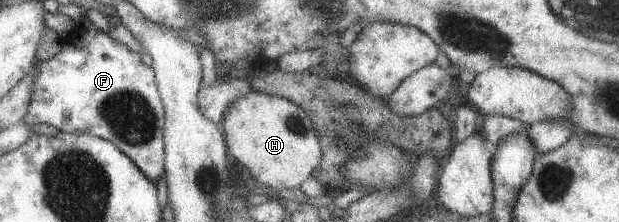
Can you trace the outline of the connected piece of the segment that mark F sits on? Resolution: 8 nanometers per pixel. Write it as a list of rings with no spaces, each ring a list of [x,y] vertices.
[[[90,26],[71,31],[61,49],[50,59],[35,61],[29,102],[21,121],[30,126],[50,125],[60,132],[88,134],[111,141],[153,184],[163,177],[163,103],[160,101],[153,69],[140,60],[140,54]]]

